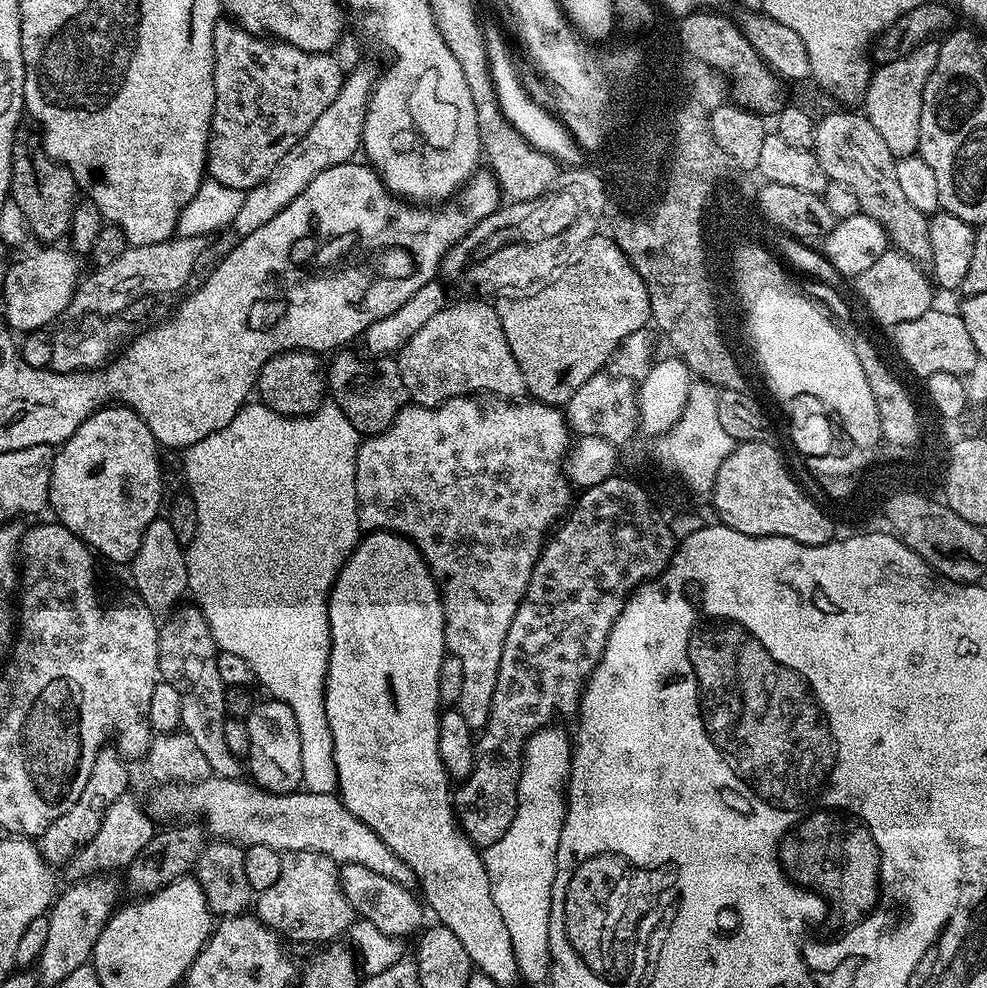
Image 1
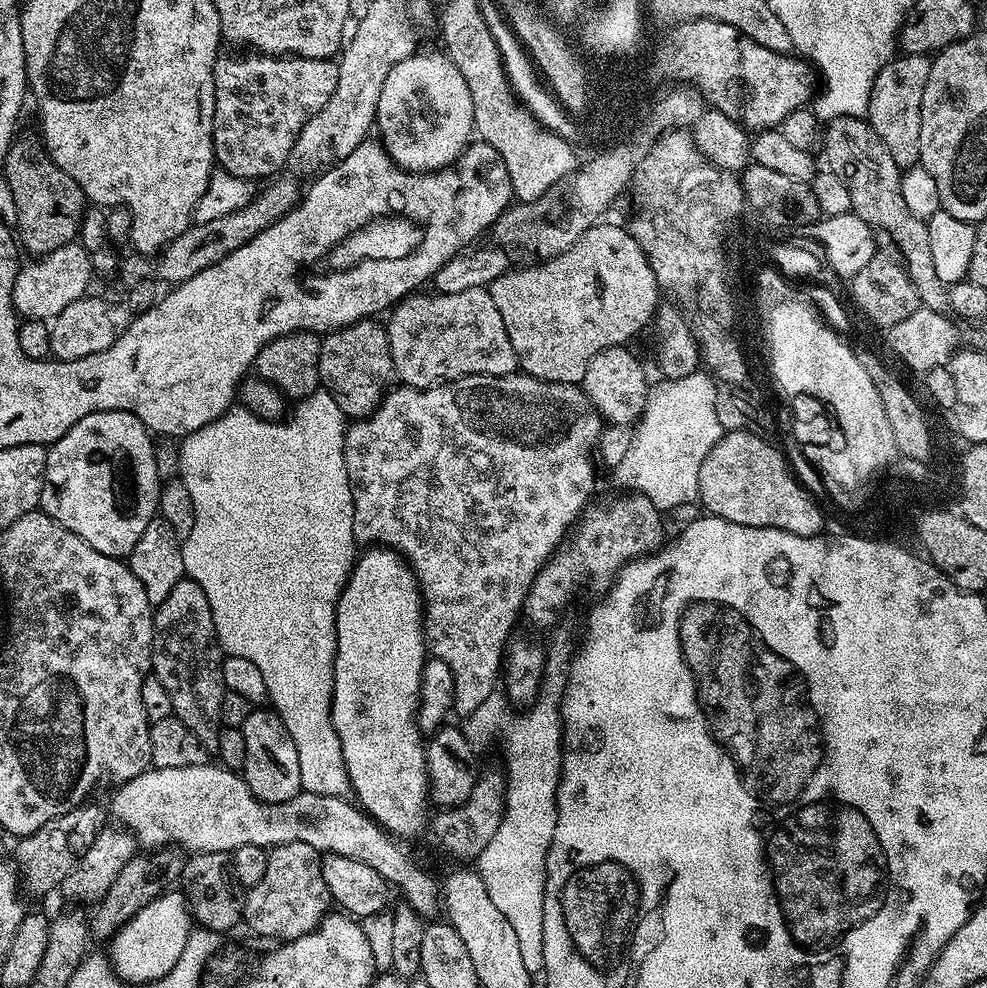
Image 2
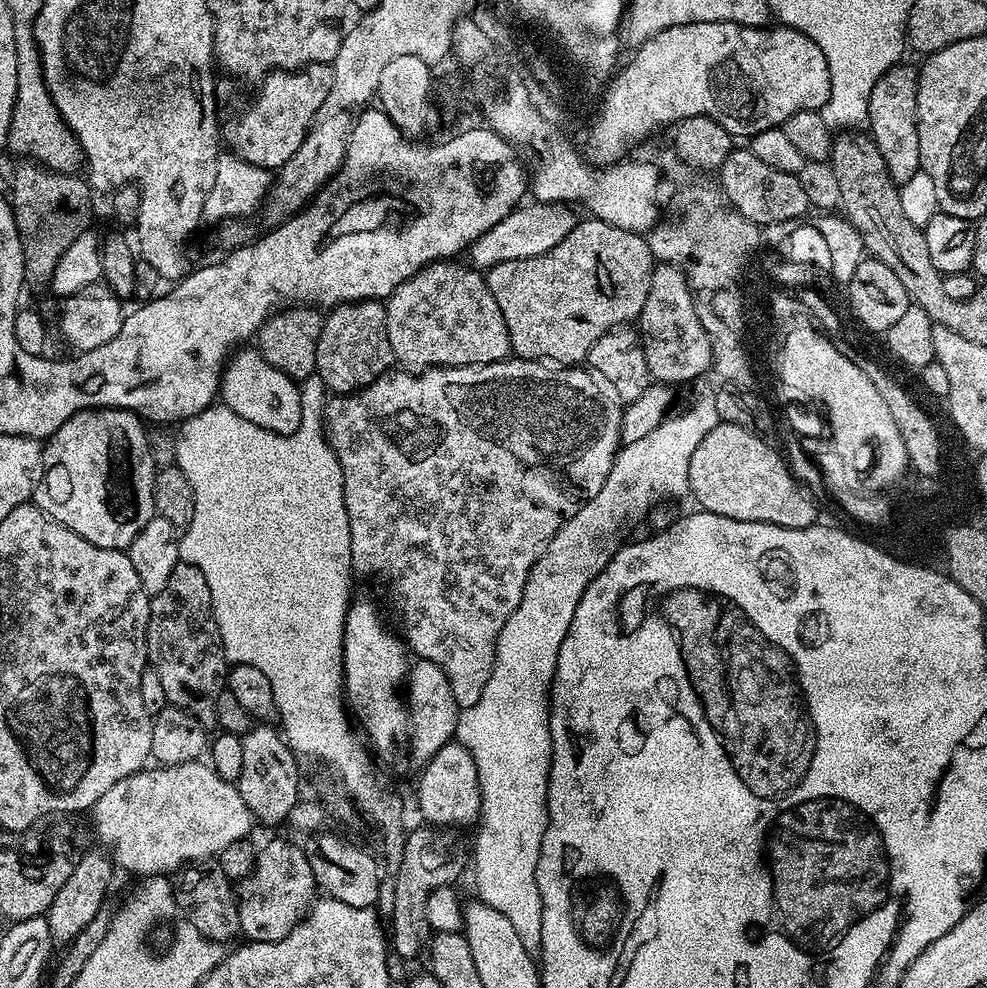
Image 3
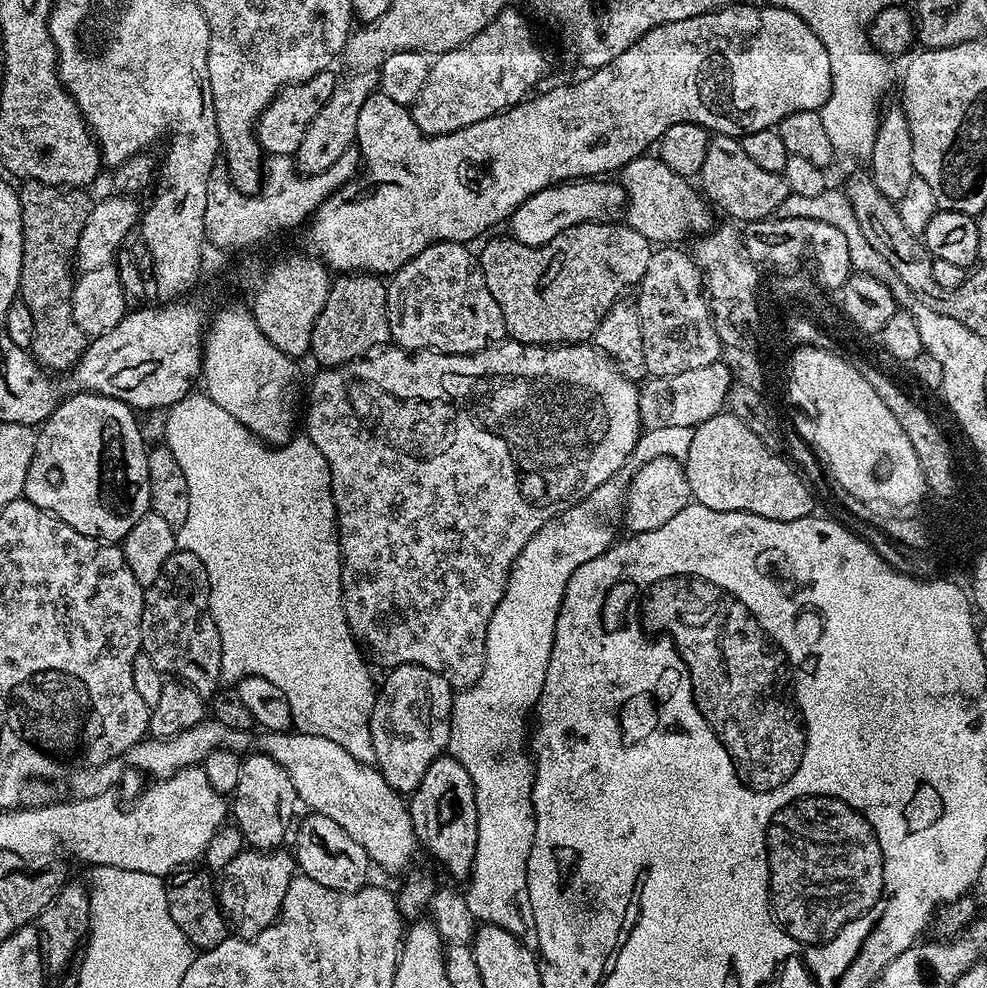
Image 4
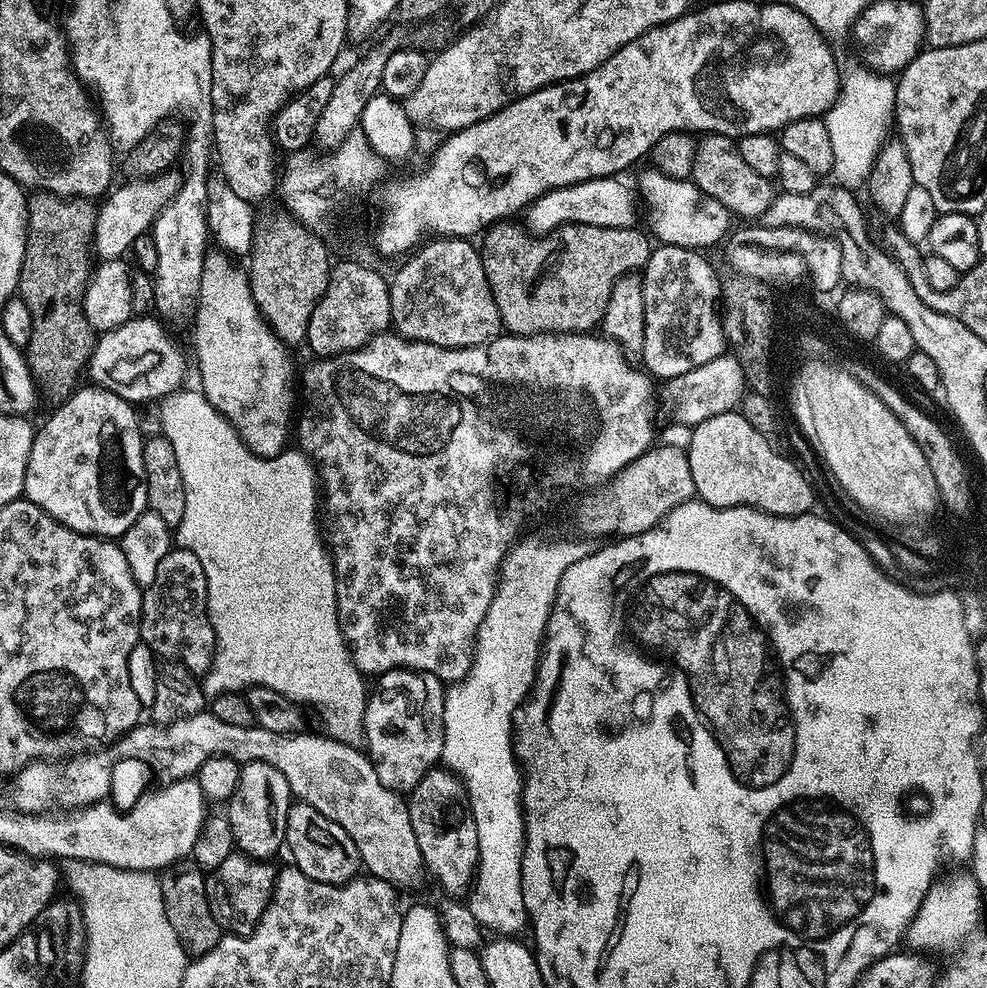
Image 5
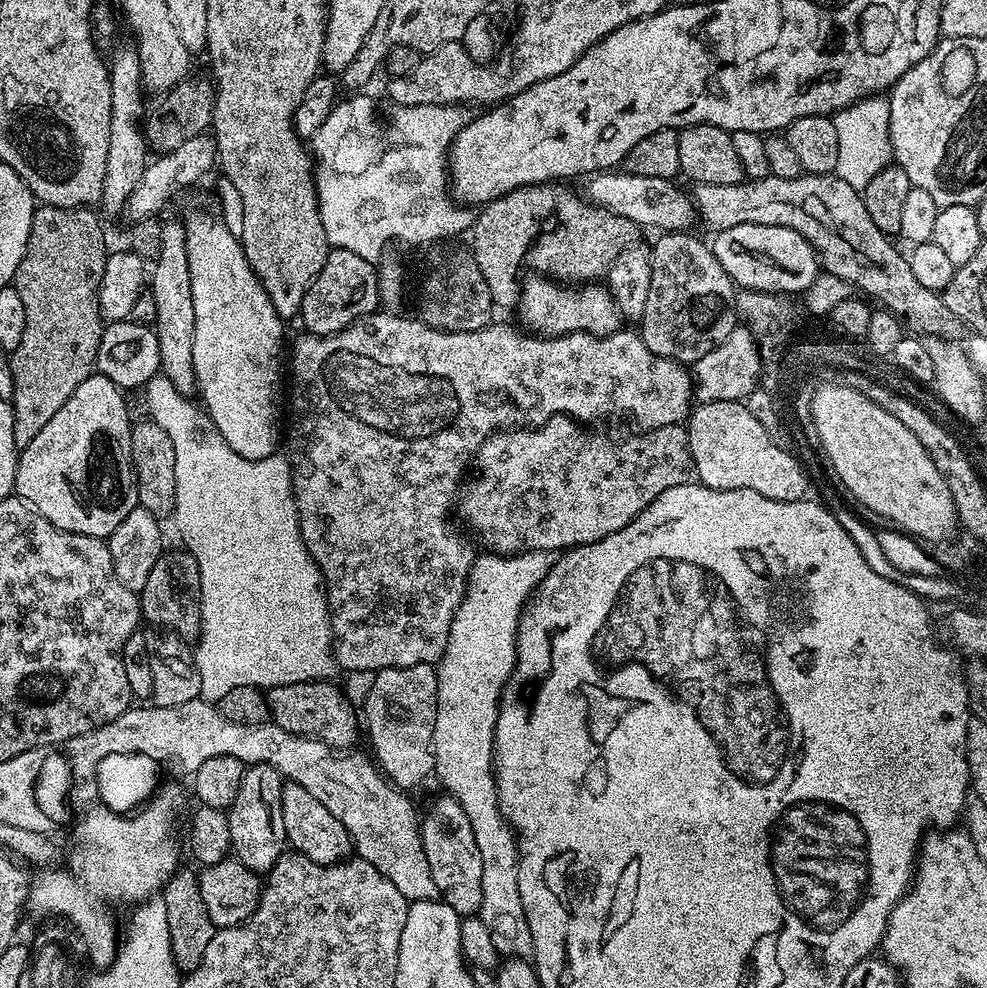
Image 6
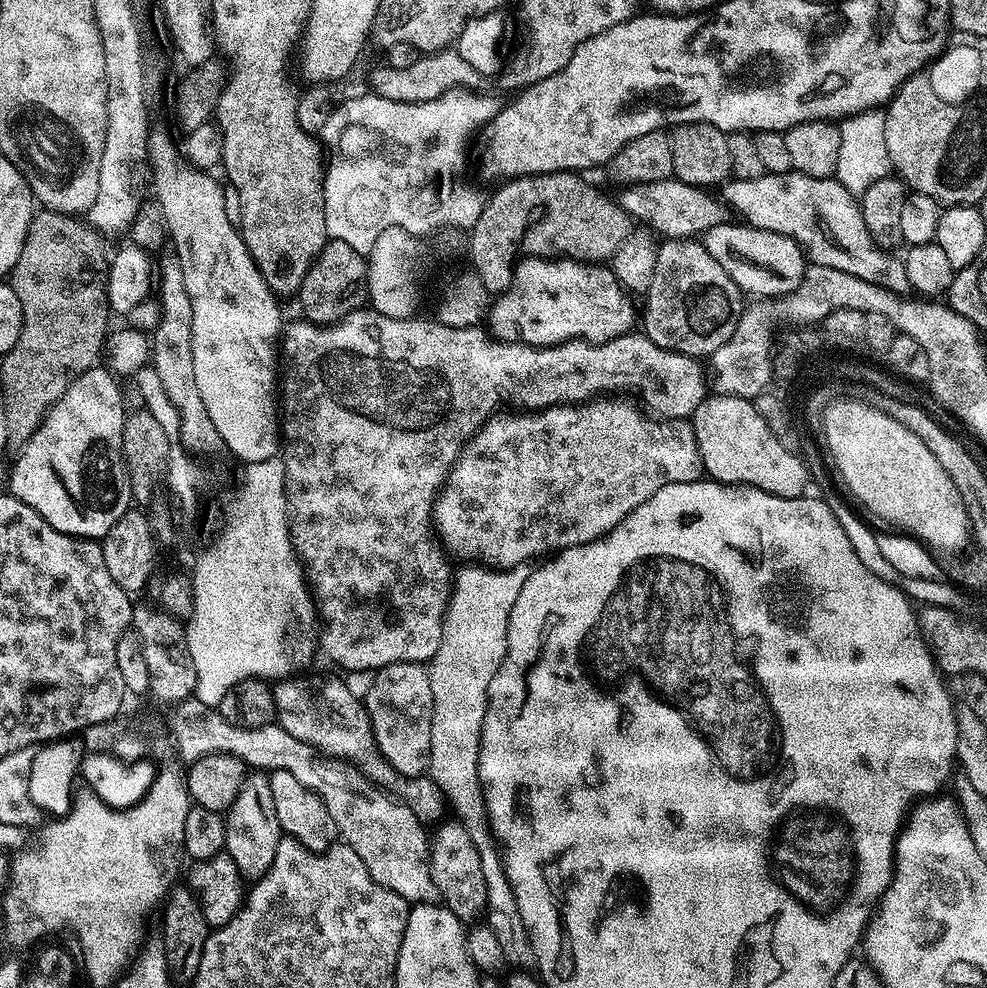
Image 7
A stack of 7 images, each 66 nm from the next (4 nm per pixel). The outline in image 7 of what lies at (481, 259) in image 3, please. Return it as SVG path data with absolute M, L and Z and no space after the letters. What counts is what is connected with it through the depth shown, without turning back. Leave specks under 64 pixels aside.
M675 178L650 182L649 184L634 184L623 189L618 196L618 203L629 217L637 218L647 224L653 233L670 240L692 238L703 234L712 227L712 196L711 191L695 184L687 184Z

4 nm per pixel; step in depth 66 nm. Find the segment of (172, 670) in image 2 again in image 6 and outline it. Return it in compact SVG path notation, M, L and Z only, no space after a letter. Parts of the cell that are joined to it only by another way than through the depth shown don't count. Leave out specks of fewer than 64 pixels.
M165 551L154 562L154 570L150 570L150 578L146 578L146 586L138 594L140 615L145 621L165 624L177 637L196 638L200 636L200 571L191 552L179 551Z

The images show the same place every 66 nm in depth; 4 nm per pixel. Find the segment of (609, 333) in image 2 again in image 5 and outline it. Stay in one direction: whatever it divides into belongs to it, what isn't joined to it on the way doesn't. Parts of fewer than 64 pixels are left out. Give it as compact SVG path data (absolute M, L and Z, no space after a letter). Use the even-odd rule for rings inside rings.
M497 222L483 233L478 247L486 279L493 292L494 302L497 303L498 314L501 316L503 327L513 336L539 336L546 332L583 332L591 333L592 328L601 323L606 310L606 302L610 302L610 290L614 290L614 282L620 276L643 269L652 256L654 247L647 231L640 232L635 228L599 228L586 224L569 224L563 229L564 245L560 252L552 238L548 238L541 246L540 252L548 265L543 268L540 264L528 264L524 255L531 246L533 237L519 223ZM544 272L544 288L536 288L540 284L540 275Z

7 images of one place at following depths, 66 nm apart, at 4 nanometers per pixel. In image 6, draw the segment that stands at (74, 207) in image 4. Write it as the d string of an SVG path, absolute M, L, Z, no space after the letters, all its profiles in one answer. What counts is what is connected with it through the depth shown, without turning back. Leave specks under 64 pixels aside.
M40 204L32 214L32 229L26 242L26 250L22 254L22 262L18 262L18 270L14 277L14 287L18 298L22 298L22 306L26 310L26 330L22 330L22 342L10 353L12 369L12 413L14 414L14 442L17 446L29 444L62 410L62 406L78 390L78 386L86 377L93 375L96 366L98 346L102 342L102 334L106 321L100 314L100 290L102 274L106 270L106 262L110 248L104 245L104 228L95 216L91 207L63 208L53 204Z

